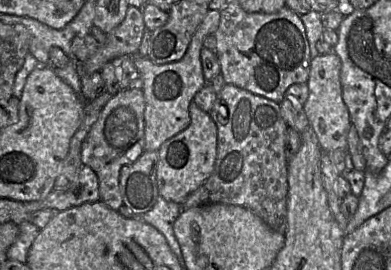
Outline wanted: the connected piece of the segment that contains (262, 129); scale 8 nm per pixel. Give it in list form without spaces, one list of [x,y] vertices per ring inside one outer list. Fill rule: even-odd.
[[[226,83],[217,93],[216,101],[208,113],[217,126],[217,154],[214,169],[206,181],[187,196],[181,204],[181,210],[209,203],[239,205],[254,212],[274,231],[285,234],[289,188],[288,160],[285,154],[288,125],[282,117],[280,104]]]

